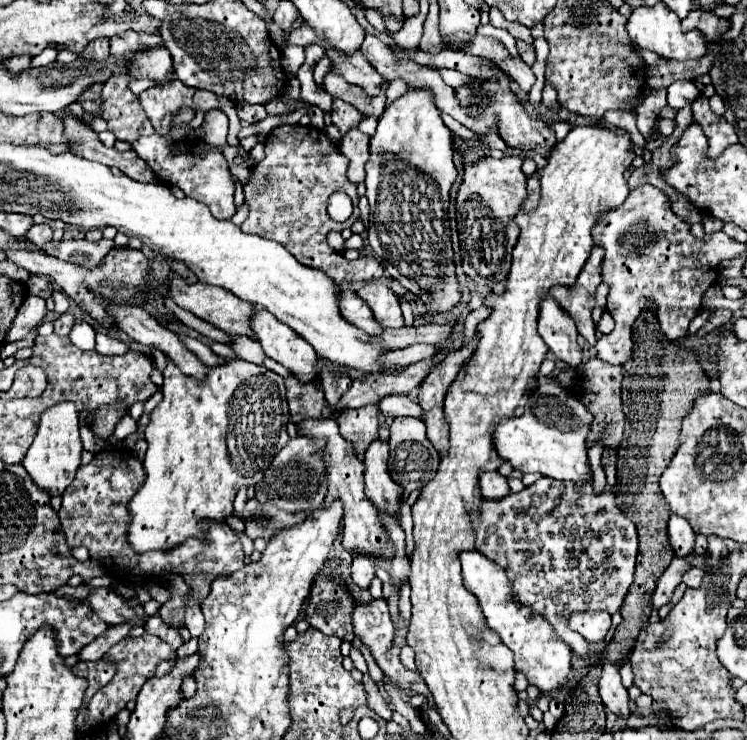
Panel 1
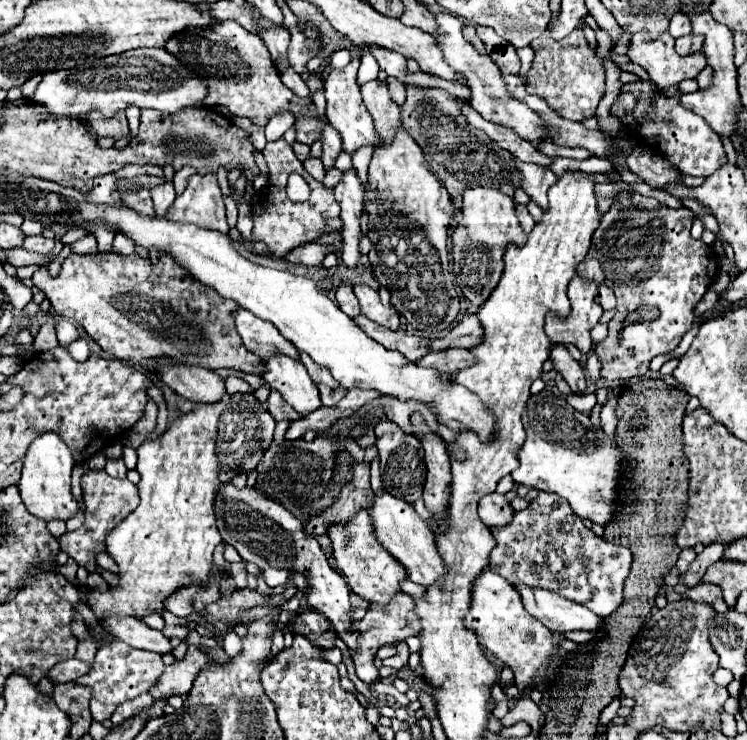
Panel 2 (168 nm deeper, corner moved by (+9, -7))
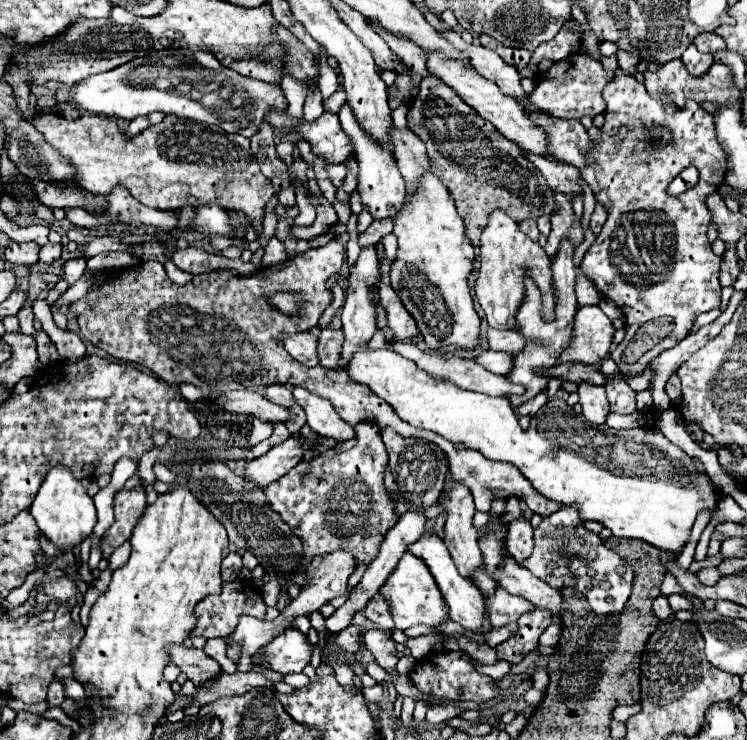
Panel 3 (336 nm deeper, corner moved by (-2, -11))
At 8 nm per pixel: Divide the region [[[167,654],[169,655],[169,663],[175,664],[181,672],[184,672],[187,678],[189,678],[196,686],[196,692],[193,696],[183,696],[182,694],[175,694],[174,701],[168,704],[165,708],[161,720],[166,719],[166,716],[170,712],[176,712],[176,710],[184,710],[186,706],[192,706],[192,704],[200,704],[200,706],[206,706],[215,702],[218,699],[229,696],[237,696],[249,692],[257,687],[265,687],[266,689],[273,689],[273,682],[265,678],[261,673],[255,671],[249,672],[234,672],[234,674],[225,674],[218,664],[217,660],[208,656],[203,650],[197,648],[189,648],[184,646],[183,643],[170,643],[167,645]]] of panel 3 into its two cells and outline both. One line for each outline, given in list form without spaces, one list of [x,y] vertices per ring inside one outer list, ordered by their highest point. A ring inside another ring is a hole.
[[[183,643],[168,644],[167,654],[169,663],[175,664],[195,686],[214,680],[223,672],[217,660],[205,654],[203,650],[189,648]]]
[[[252,670],[249,672],[236,671],[234,674],[222,672],[214,680],[205,681],[204,684],[197,685],[193,696],[183,696],[176,693],[174,701],[165,708],[161,720],[166,719],[170,712],[184,710],[186,706],[192,706],[192,704],[206,706],[218,699],[241,695],[250,690],[252,691],[252,689],[257,689],[257,687],[273,689],[273,682],[265,678],[263,674]]]

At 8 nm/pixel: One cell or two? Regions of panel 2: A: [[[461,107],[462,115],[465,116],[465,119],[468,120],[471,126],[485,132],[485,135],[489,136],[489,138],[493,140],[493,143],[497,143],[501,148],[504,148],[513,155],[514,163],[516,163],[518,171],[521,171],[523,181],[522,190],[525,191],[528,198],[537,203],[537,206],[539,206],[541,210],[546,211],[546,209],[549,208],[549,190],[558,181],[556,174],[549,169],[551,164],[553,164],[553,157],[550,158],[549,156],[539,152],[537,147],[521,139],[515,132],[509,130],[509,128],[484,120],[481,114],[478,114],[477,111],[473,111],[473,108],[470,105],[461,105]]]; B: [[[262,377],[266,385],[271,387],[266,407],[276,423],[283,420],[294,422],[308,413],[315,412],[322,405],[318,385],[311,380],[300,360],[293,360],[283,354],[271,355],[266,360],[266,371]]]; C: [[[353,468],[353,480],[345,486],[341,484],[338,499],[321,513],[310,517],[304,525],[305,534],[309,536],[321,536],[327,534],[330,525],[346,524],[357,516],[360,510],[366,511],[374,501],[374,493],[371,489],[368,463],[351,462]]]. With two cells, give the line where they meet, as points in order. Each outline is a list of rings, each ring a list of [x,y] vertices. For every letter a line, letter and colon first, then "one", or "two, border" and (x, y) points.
A: two, border (514, 159), (543, 164), (548, 168)
B: two, border (271, 389), (273, 388), (302, 416)
C: one

